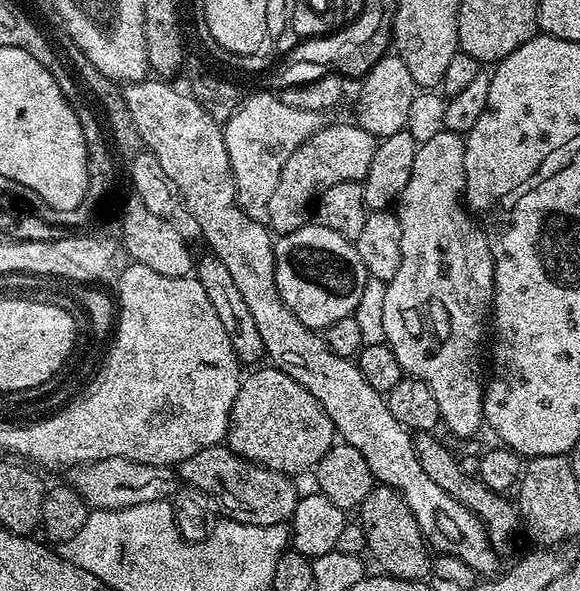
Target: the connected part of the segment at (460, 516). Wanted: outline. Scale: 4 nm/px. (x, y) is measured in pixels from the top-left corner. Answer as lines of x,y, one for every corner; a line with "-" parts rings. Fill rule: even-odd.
164,80
130,82
123,87
122,93
126,108
133,118
134,128
140,134
141,143
148,152
158,158
165,175
174,180
182,200
194,219
198,220
201,229
200,238
212,245
209,246
211,253
216,254
222,260
222,264
226,264
230,276
234,276
234,284
238,284
238,292
242,292
242,300
246,300
250,313
254,316
254,325
262,336
267,361
272,361
269,363
275,369
286,372
286,376
298,380
298,384
302,384
302,388
306,388
306,392
310,392
310,396
314,396
314,400
322,404
326,416
330,416
335,433
339,437
341,434
344,437
341,439
347,445
362,452
366,464
370,464
370,472
377,483
394,488
403,496
410,512
414,512
414,520
418,520
418,528
436,554
449,554
458,556
458,560
466,560
466,564
470,564
470,568
474,568
477,575
495,575
498,551
490,544
484,525
465,506
458,504
458,500
454,500
450,492
442,492
442,488
438,488
438,484
434,484
434,480
426,476
416,455
413,435
400,426
398,420
394,420
394,416
390,416
387,397
374,392
374,388
366,384
366,379
362,377
362,372
356,367
355,361
335,354
327,341
317,331
302,324
302,320
298,320
298,316
294,316
294,312
290,312
288,305
280,298
276,283
273,235
263,221
251,218
239,204
236,197
236,181
232,175
230,156
226,152
221,123
213,120
191,93
184,91
183,94

